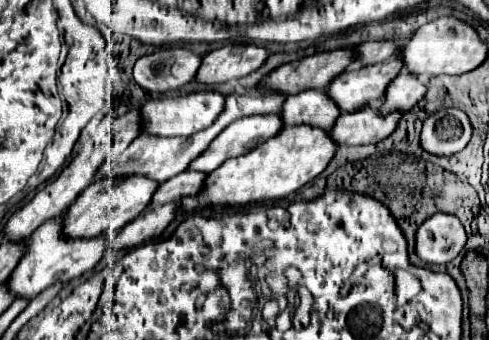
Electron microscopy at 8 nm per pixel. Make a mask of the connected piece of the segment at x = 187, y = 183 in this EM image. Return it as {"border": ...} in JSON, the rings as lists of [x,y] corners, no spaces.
{"border":[[[184,171],[182,175],[168,179],[154,193],[150,207],[158,207],[158,205],[164,205],[178,197],[192,197],[192,195],[200,193],[206,177],[208,177],[208,173],[202,173],[202,171]]]}

